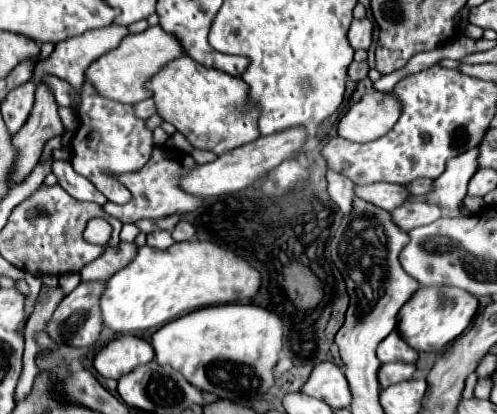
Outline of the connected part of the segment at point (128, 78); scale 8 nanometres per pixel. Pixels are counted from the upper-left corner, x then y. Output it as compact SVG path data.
M151 26L141 34L127 34L121 44L101 58L97 58L85 72L85 80L91 82L99 94L105 98L123 102L123 104L137 104L141 100L151 98L151 90L145 88L145 82L155 76L167 62L183 56L185 50L179 38L171 32L165 32L161 26Z

